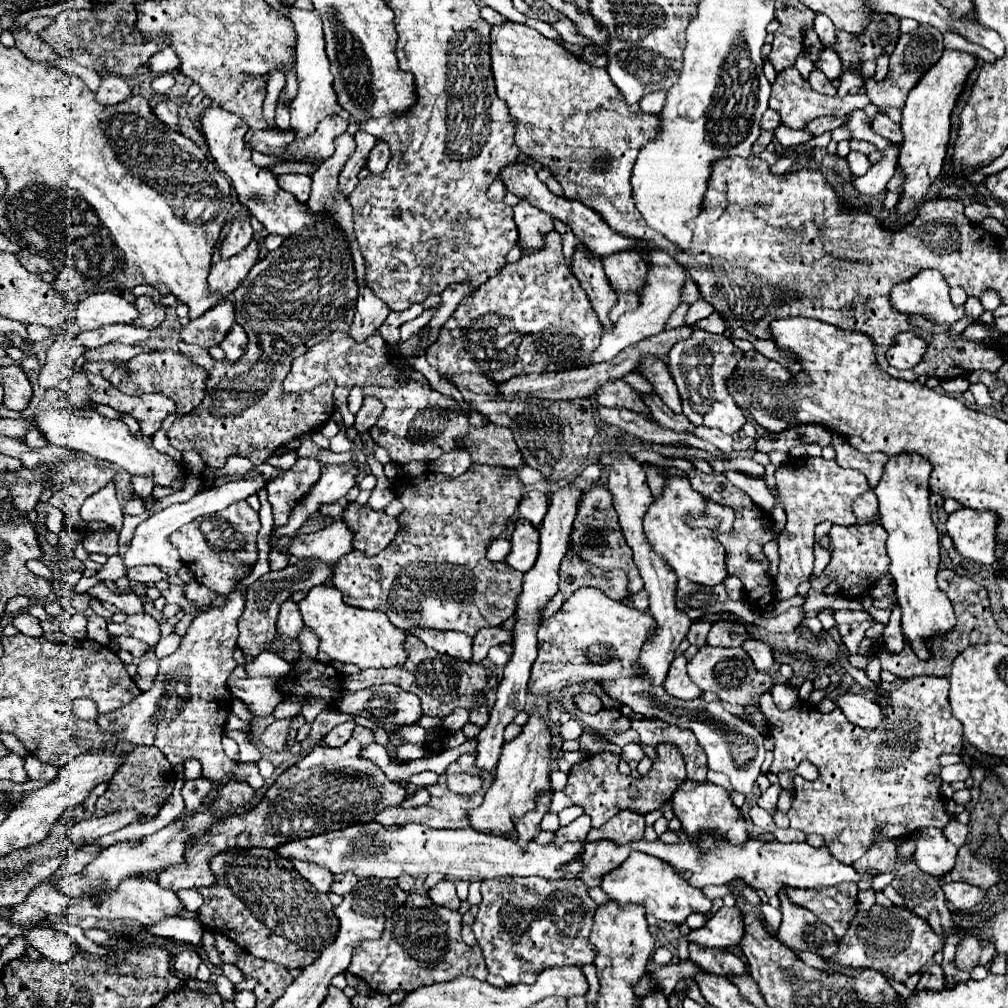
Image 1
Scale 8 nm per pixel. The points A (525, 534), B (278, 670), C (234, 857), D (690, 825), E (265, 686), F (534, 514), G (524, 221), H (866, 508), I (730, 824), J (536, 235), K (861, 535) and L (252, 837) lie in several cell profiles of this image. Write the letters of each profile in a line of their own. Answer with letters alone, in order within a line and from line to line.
A
B
C
D I
E
F
G J
H
K
L

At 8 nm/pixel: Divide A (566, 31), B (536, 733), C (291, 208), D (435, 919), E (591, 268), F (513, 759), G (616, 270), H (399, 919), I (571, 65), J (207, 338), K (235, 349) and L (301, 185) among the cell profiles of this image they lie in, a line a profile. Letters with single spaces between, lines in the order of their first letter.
A
B F
C
D H
E
G
I
J
K
L

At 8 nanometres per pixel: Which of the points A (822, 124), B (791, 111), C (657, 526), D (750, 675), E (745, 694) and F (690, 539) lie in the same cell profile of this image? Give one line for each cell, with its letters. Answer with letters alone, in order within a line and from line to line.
A
B
C F
D E

